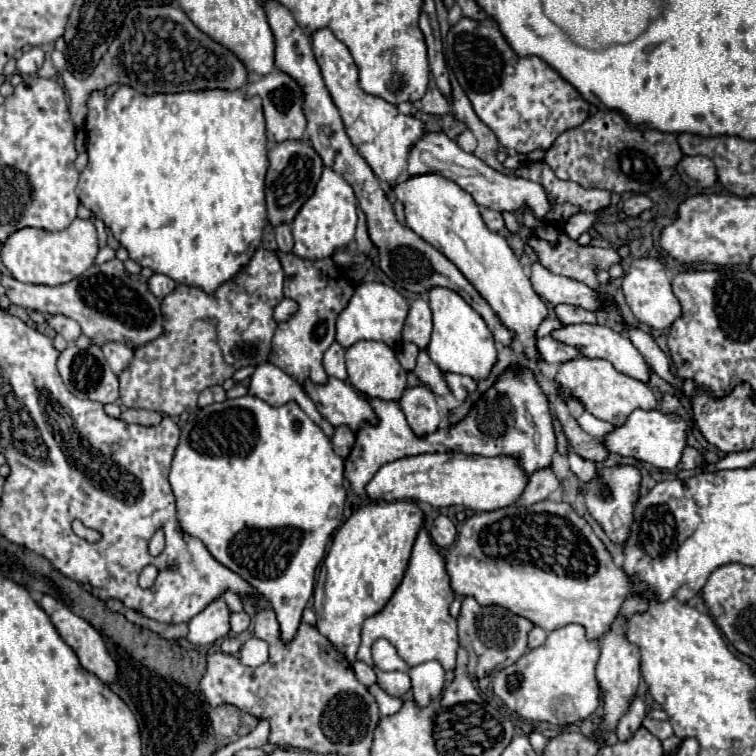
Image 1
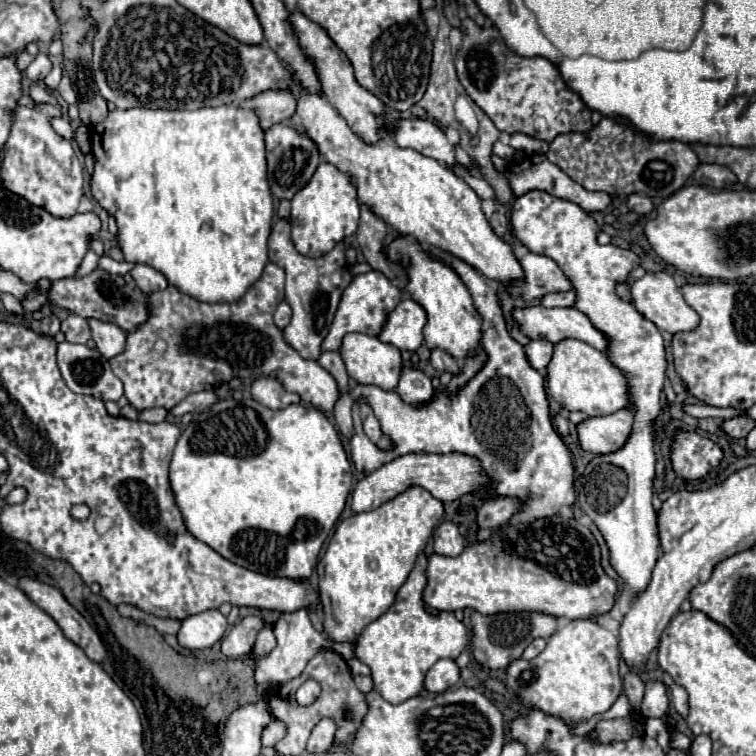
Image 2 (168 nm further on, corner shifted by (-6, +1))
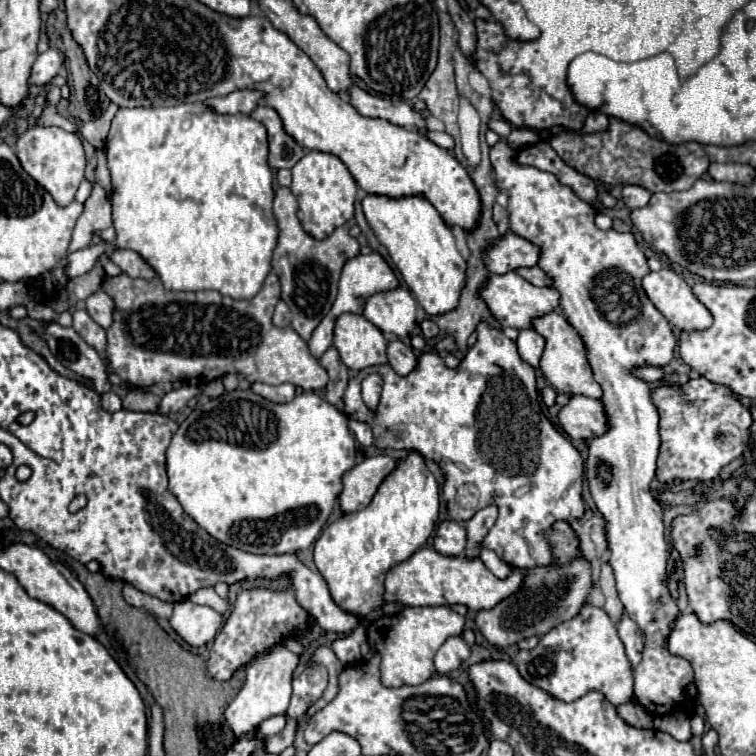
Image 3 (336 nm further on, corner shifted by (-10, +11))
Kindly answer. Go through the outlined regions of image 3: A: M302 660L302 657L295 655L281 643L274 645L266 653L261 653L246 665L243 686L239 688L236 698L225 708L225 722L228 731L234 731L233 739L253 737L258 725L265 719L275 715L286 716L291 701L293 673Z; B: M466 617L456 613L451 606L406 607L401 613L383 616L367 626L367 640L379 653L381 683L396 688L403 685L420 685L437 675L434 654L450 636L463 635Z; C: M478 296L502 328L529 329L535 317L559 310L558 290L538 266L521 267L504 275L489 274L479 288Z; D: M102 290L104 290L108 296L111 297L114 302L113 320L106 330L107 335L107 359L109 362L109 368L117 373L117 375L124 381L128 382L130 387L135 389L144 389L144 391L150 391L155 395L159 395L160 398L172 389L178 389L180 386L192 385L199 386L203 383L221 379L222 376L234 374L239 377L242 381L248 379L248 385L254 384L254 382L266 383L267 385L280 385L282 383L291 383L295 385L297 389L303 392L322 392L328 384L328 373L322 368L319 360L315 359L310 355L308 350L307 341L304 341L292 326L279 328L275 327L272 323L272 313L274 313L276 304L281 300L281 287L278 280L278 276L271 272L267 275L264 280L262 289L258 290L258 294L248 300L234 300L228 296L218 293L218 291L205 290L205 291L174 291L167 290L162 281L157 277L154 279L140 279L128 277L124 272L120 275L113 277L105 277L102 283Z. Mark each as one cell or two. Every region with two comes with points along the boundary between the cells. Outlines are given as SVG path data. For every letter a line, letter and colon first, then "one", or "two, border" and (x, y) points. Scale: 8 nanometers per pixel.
A: one
B: one
C: two, border (515, 270), (532, 284), (552, 286)
D: one

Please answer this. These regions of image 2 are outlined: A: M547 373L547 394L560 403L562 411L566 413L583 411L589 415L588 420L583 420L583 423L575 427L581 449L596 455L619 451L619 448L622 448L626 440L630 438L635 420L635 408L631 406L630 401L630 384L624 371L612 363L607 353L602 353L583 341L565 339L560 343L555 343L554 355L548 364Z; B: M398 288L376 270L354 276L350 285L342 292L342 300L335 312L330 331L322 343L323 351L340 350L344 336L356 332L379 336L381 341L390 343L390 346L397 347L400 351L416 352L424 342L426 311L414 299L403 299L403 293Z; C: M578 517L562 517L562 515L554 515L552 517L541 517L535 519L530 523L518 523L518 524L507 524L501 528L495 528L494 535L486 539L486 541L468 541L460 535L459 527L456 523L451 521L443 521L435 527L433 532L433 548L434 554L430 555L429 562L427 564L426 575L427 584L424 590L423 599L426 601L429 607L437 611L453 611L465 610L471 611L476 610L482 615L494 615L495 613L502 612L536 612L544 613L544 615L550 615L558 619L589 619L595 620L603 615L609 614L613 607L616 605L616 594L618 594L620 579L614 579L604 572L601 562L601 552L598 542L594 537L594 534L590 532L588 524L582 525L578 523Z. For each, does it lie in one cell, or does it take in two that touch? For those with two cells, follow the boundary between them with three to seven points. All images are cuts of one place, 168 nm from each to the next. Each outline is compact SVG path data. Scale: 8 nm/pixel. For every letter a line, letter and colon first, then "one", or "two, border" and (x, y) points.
A: two, border (630, 406), (610, 414), (589, 417)
B: two, border (404, 299), (386, 316), (386, 322), (381, 328), (379, 336)
C: two, border (468, 541), (463, 549), (453, 556), (434, 554)

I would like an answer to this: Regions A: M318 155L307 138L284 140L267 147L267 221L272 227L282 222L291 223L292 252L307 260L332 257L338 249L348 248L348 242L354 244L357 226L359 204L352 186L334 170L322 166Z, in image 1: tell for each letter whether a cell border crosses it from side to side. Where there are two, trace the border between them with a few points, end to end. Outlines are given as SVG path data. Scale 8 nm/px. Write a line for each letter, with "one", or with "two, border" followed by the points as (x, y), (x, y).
A: two, border (324, 167), (313, 187), (312, 193), (297, 210), (291, 223)

